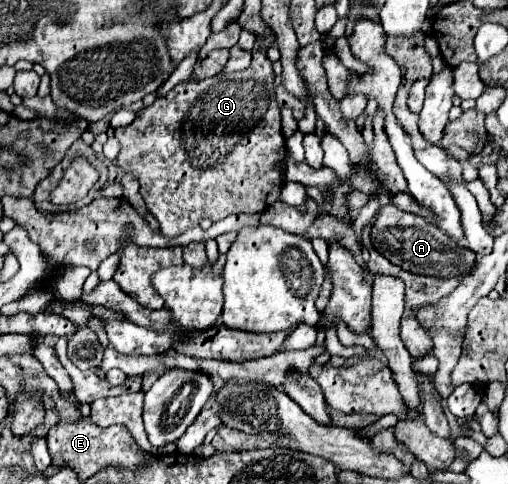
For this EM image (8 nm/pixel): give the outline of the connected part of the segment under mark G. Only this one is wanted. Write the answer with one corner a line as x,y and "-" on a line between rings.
260,40
252,48
252,64
242,72
218,74
198,82
182,82
168,96
156,98
148,108
142,108
136,120
126,128
116,128
116,138
122,144
118,164
124,172
136,176
140,192
152,216
160,222
160,230
168,240
198,226
204,218
220,220
240,212
264,212
280,200
284,186
284,148
286,140
280,126
280,106
274,94
274,70

